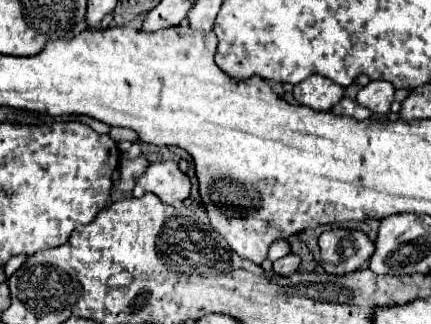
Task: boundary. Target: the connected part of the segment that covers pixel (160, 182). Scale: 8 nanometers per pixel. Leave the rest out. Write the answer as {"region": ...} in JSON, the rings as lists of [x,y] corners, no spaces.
{"region":[[[166,160],[148,166],[134,186],[134,196],[142,198],[146,192],[152,192],[164,204],[180,204],[190,196],[190,188],[190,178],[180,172],[178,162]]]}

